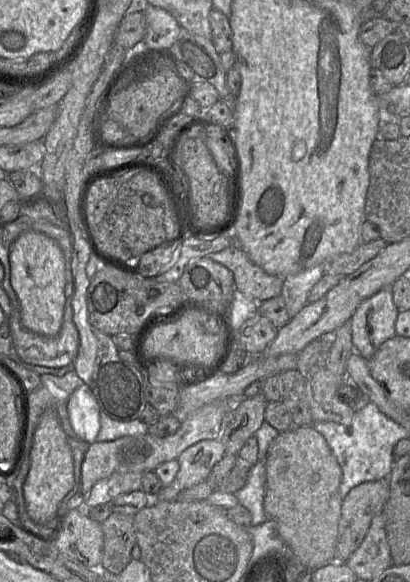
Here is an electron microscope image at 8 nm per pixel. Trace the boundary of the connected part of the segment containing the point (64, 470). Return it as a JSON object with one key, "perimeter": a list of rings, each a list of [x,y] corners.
{"perimeter":[[[47,409],[35,430],[31,449],[31,465],[23,486],[25,508],[36,523],[51,521],[59,511],[62,499],[75,484],[74,460],[71,445],[59,418],[52,409]]]}

